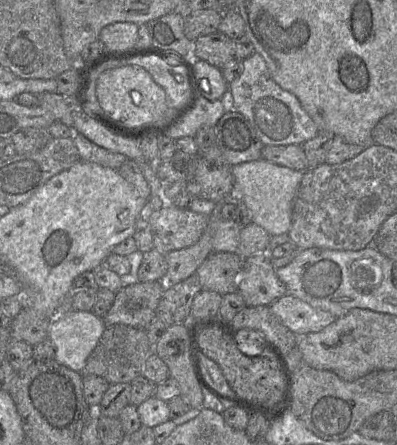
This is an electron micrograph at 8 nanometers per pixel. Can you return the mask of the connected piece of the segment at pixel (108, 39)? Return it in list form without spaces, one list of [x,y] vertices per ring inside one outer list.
[[[118,22],[104,27],[99,39],[111,52],[124,55],[139,48],[136,46],[138,25],[134,23]]]

